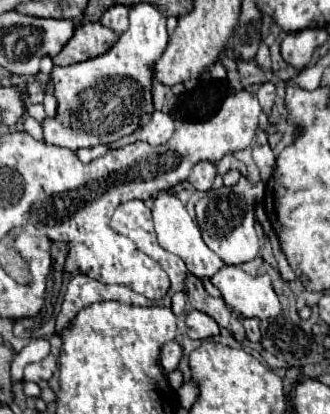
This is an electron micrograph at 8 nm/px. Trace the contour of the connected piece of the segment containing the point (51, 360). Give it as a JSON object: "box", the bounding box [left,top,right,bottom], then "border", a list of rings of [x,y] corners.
{"box":[25,354,58,383],"border":[[[49,354],[40,362],[31,363],[25,367],[25,381],[39,383],[49,381],[58,368],[57,359]]]}

